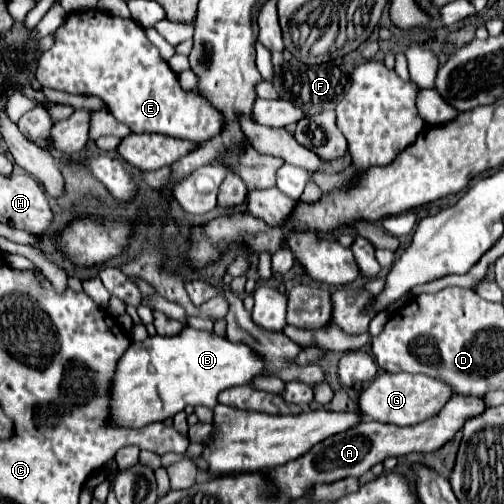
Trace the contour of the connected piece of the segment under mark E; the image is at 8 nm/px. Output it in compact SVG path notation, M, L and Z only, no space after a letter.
M84 9L84 11L76 11L76 13L70 13L66 17L66 21L56 29L54 33L54 45L52 49L48 49L46 53L42 53L40 61L38 61L38 69L36 69L36 79L42 87L52 87L52 89L60 89L60 91L68 91L68 93L76 93L76 95L94 95L94 97L100 97L106 105L108 105L108 111L124 125L128 125L134 133L162 133L162 135L170 135L170 137L178 137L178 139L188 139L188 141L204 141L204 139L210 139L212 135L218 135L222 131L222 115L204 99L200 99L194 91L182 91L180 85L178 85L178 77L172 73L170 65L160 57L158 49L146 39L144 35L144 29L134 23L132 19L122 19L122 17L114 17L114 15L108 15L104 11L98 11L98 9Z

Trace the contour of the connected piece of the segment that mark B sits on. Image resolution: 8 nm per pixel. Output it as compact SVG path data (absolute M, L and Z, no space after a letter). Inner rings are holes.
M186 327L172 337L148 337L142 343L132 343L116 365L110 385L108 425L144 427L174 417L188 405L206 405L214 409L220 391L246 385L256 375L268 375L264 361L250 347L230 343L216 333Z

